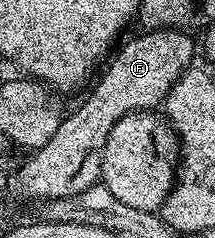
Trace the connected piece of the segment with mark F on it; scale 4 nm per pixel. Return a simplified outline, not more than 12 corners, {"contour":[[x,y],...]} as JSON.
{"contour":[[186,30],[143,31],[20,165],[44,201],[96,186],[113,125],[196,62]]}

